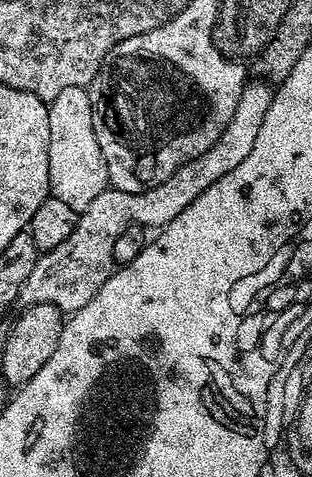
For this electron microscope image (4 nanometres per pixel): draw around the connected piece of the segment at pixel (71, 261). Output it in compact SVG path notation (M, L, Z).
M248 81L243 87L241 101L237 101L237 109L233 112L233 121L225 125L225 133L201 157L193 157L169 181L157 185L153 189L145 189L145 193L125 193L108 189L93 197L87 208L79 212L79 220L61 245L57 249L49 249L40 254L37 265L33 265L33 273L21 285L17 303L20 308L32 307L38 303L57 305L59 310L70 313L81 309L81 305L89 305L93 301L97 289L105 285L105 281L116 270L113 261L113 244L126 227L142 227L144 229L158 229L173 221L185 205L192 203L213 181L225 177L229 169L237 169L241 161L253 150L253 141L257 141L257 133L261 133L261 121L265 121L265 113L269 113L269 105L275 96L272 84L267 81L255 83Z

